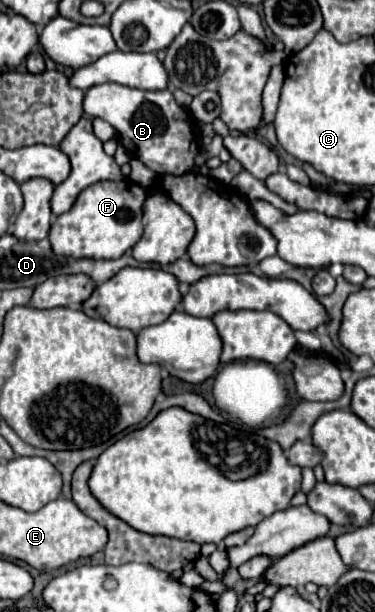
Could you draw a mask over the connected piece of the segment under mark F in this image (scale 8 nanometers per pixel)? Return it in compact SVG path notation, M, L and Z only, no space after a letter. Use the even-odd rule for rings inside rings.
M132 180L96 182L80 192L72 210L56 218L50 228L50 244L58 256L70 258L120 258L142 236L142 206L146 190Z

